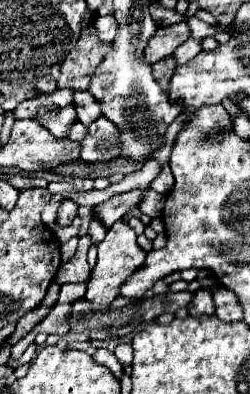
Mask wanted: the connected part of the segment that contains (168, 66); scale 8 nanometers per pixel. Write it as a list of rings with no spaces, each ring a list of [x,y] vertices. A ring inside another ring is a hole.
[[[166,57],[158,63],[154,63],[152,69],[154,69],[154,77],[156,77],[158,85],[164,89],[164,93],[168,93],[168,81],[176,69],[176,57]]]

